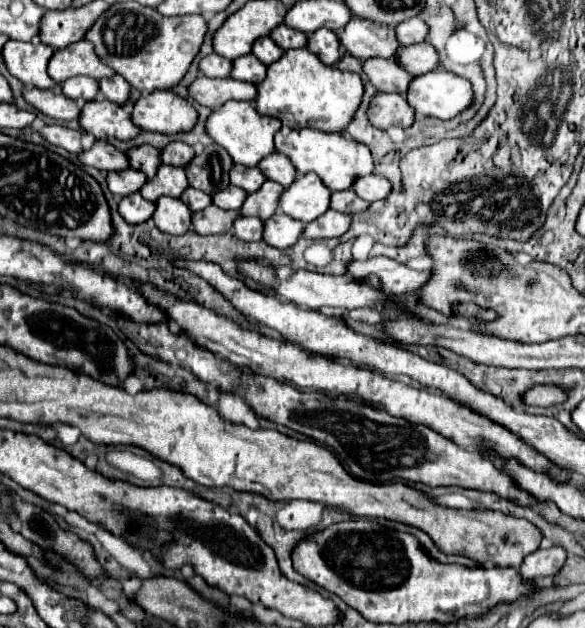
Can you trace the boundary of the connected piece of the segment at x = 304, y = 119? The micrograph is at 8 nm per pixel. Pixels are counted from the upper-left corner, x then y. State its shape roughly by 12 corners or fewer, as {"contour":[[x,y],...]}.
{"contour":[[289,49],[255,107],[291,129],[341,133],[365,87],[357,73]]}

